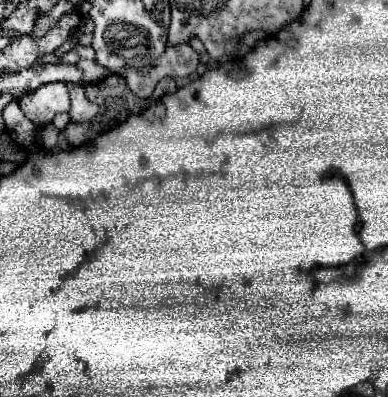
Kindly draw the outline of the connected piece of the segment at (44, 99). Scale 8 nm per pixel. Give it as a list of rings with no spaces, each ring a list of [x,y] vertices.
[[[48,83],[20,97],[20,107],[24,115],[34,125],[52,123],[54,115],[70,109],[70,97],[64,83]]]

